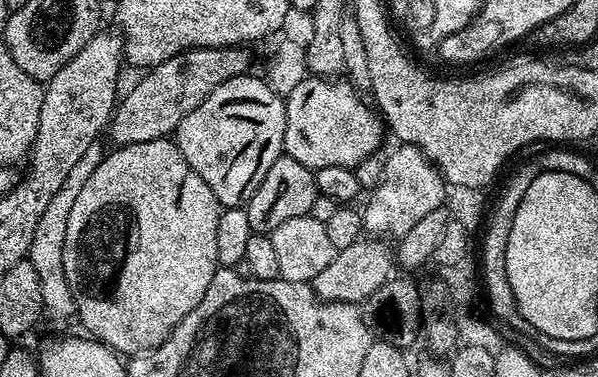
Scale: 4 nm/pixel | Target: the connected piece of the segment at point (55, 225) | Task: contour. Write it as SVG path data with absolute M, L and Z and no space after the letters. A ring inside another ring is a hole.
M94 145L75 161L75 169L67 173L67 181L51 197L51 205L39 217L39 225L35 225L35 237L31 237L31 249L27 256L31 265L35 265L35 273L39 273L39 293L43 293L43 312L53 319L73 319L77 306L75 297L71 293L71 285L67 281L67 273L63 273L63 241L67 241L67 221L71 217L71 208L75 205L75 197L79 197L79 189L87 185L87 177L95 173L95 169L101 164L103 151L100 146Z

